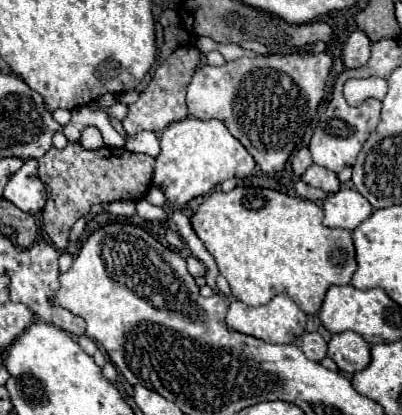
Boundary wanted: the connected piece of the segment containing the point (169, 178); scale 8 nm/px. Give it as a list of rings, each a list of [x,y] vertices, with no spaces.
[[[196,117],[170,123],[160,133],[160,155],[156,157],[152,183],[164,189],[170,203],[188,203],[194,197],[210,193],[218,183],[230,177],[248,177],[256,169],[256,161],[244,145],[230,135],[226,125],[218,119],[202,121]]]

